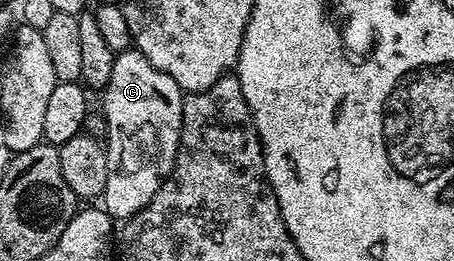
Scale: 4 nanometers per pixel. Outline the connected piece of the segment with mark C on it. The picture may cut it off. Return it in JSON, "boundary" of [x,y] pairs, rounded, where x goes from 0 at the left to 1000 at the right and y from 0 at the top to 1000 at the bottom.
{"boundary":[[[304,192],[264,199],[249,238],[249,284],[240,284],[236,333],[225,341],[227,444],[236,456],[236,632],[240,682],[231,697],[231,728],[222,755],[225,793],[256,847],[278,851],[300,828],[346,743],[366,678],[374,674],[385,644],[385,609],[394,586],[394,533],[403,494],[403,341],[372,299],[319,207]]]}

